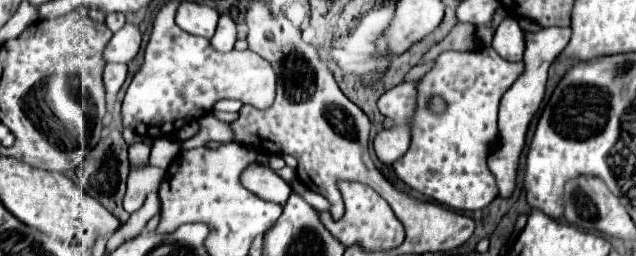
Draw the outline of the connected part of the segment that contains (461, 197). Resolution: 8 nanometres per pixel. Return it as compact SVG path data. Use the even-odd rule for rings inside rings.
M483 49L477 53L461 53L461 51L443 51L433 67L417 81L417 109L411 117L411 145L409 151L395 161L395 173L397 177L407 183L411 189L423 193L425 197L431 197L451 209L457 211L475 211L487 207L495 193L495 177L487 167L487 157L491 149L495 147L499 139L497 129L497 109L503 93L517 81L517 77L523 73L525 63L511 63L501 59L493 49ZM431 95L441 95L447 101L445 113L437 115L427 109L427 101Z

